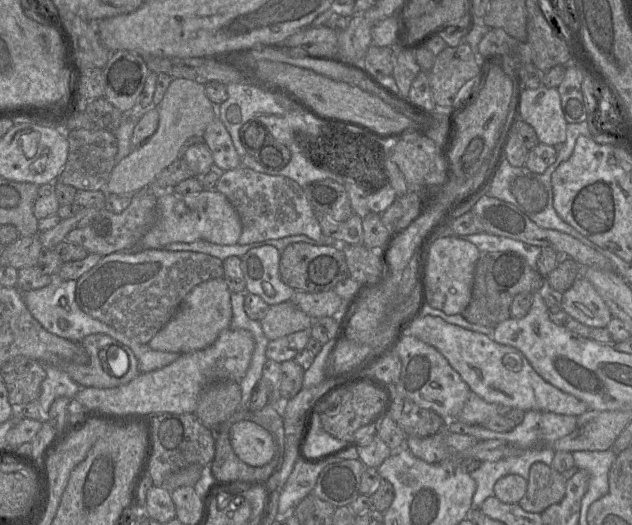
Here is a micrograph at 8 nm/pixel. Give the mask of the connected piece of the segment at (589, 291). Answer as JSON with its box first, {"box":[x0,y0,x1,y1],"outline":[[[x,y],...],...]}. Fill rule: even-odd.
{"box":[561,276,613,328],"outline":[[[582,276],[562,293],[561,306],[571,317],[591,328],[607,328],[613,317],[593,285]]]}

